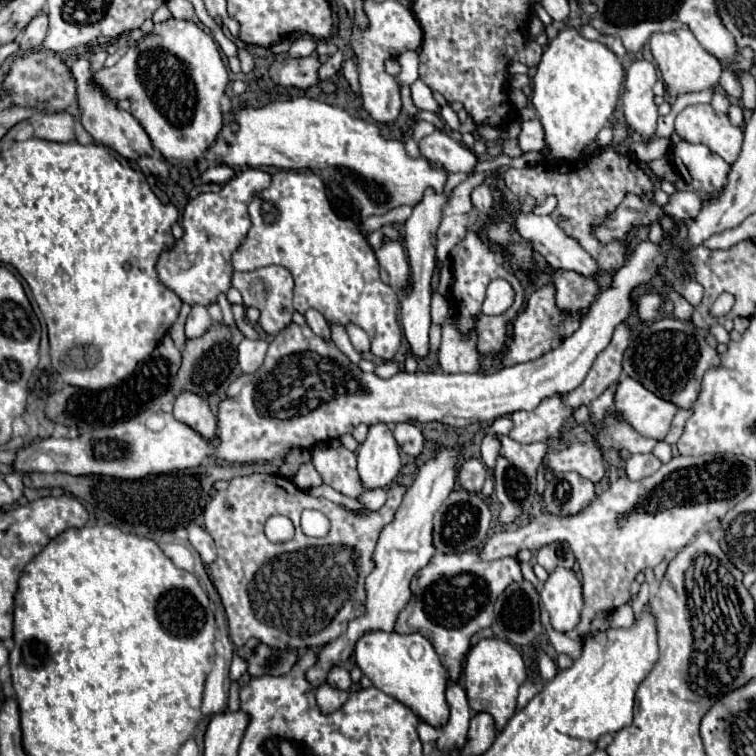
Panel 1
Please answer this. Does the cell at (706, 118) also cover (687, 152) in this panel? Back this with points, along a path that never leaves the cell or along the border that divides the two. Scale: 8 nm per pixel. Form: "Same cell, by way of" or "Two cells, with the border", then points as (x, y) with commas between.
Two cells, with the border (682, 140), (694, 142), (694, 144), (706, 145), (713, 153), (716, 153), (717, 155), (719, 155), (719, 157), (722, 157), (727, 163), (731, 164)

